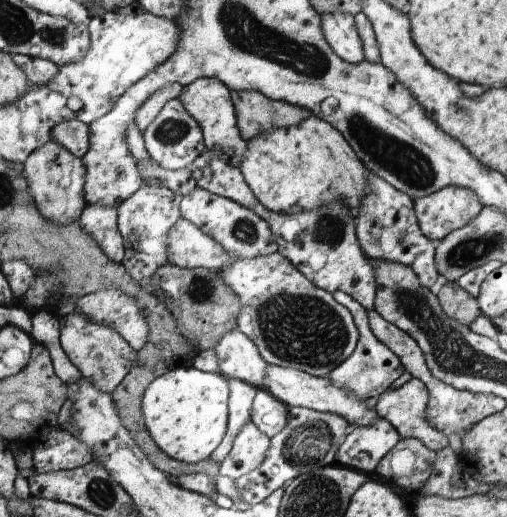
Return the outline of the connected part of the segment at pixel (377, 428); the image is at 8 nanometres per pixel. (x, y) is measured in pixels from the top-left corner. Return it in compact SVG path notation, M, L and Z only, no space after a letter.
M381 416L371 424L359 425L351 434L346 436L338 448L336 462L344 467L358 469L364 473L375 471L378 464L385 458L391 448L399 442L399 439L400 434L395 430L395 427L385 417Z

